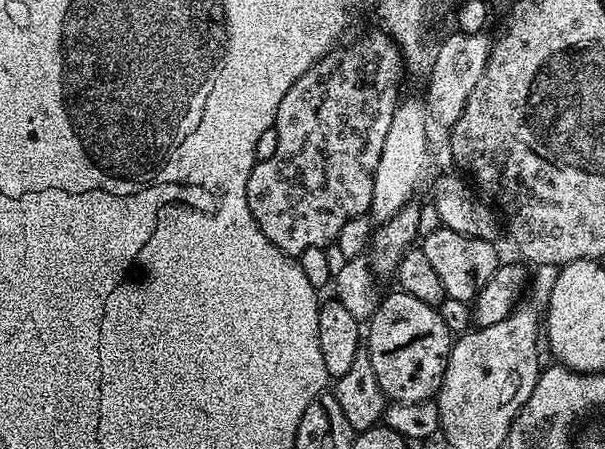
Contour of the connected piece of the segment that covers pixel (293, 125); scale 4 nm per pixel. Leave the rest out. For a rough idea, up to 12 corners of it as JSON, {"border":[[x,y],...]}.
{"border":[[386,32],[281,99],[249,211],[297,259],[371,208],[405,62]]}

